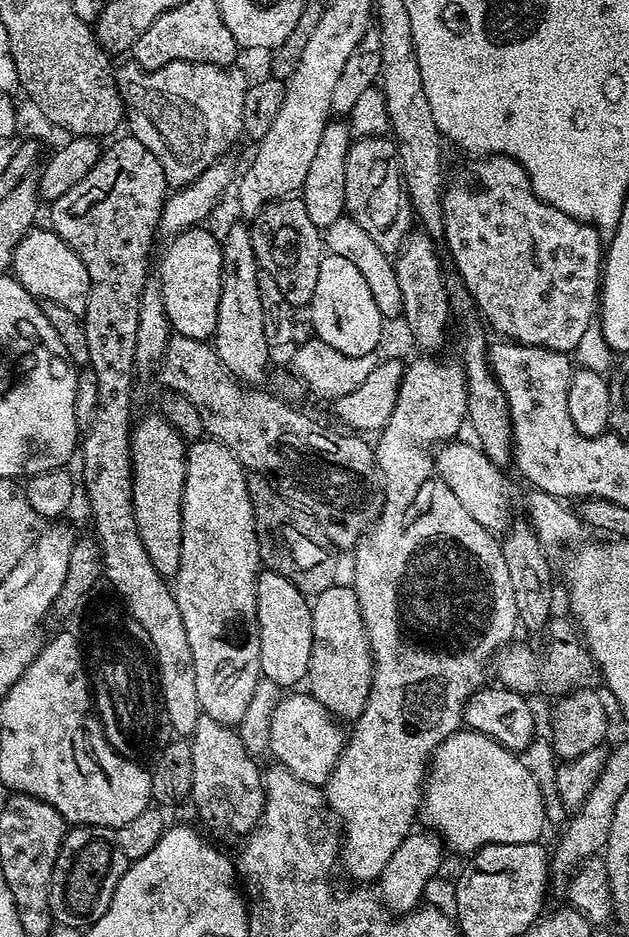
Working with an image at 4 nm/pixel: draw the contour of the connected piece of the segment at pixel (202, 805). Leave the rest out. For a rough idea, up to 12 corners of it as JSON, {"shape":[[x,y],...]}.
{"shape":[[203,714],[190,799],[217,841],[264,812],[262,768],[233,725]]}

